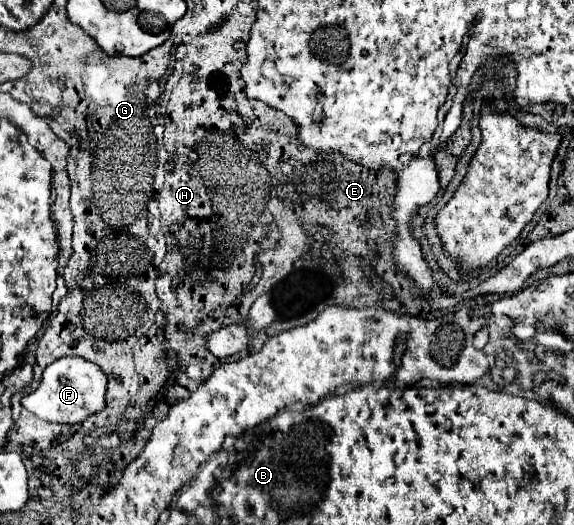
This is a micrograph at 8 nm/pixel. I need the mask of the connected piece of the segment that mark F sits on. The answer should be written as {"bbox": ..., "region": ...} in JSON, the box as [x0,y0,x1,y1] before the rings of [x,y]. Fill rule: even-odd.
{"bbox":[20,357,106,423],"region":[[[60,357],[58,361],[50,363],[50,369],[44,369],[40,387],[36,391],[32,391],[30,395],[24,395],[20,403],[30,413],[34,413],[36,417],[40,417],[44,421],[50,421],[50,423],[80,423],[88,415],[92,415],[96,411],[102,411],[106,407],[104,395],[106,395],[106,375],[102,373],[102,369],[96,363],[86,361],[82,357]]]}

